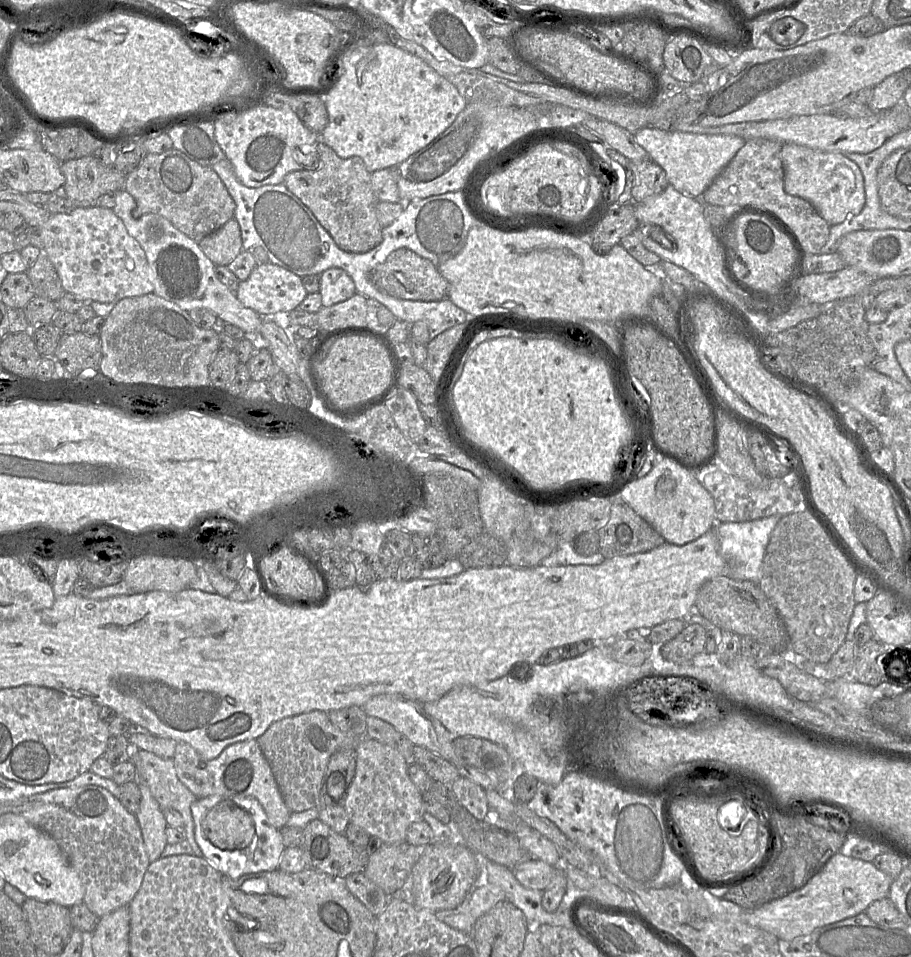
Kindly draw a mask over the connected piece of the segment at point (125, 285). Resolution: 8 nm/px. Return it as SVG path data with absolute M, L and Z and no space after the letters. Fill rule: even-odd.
M101 206L76 207L70 213L51 214L39 228L43 252L54 265L65 292L72 293L86 302L116 303L127 297L153 293L149 280L149 265L139 242L128 234L123 221L113 209Z

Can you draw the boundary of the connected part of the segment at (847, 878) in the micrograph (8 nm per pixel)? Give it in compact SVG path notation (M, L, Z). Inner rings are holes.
M838 852L817 874L808 879L804 887L757 909L743 909L742 921L772 933L778 939L792 940L818 927L865 912L872 902L889 897L892 882L893 879L872 862Z

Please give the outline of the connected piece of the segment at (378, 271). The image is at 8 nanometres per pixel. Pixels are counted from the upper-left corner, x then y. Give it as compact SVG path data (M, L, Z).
M407 248L393 251L383 263L373 268L370 281L381 293L404 300L439 301L447 298L449 292L449 283L437 265Z

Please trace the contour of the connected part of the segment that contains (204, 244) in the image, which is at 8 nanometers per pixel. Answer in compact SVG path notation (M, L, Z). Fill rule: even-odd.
M230 219L222 227L205 236L199 246L216 266L228 266L243 251L238 221Z

